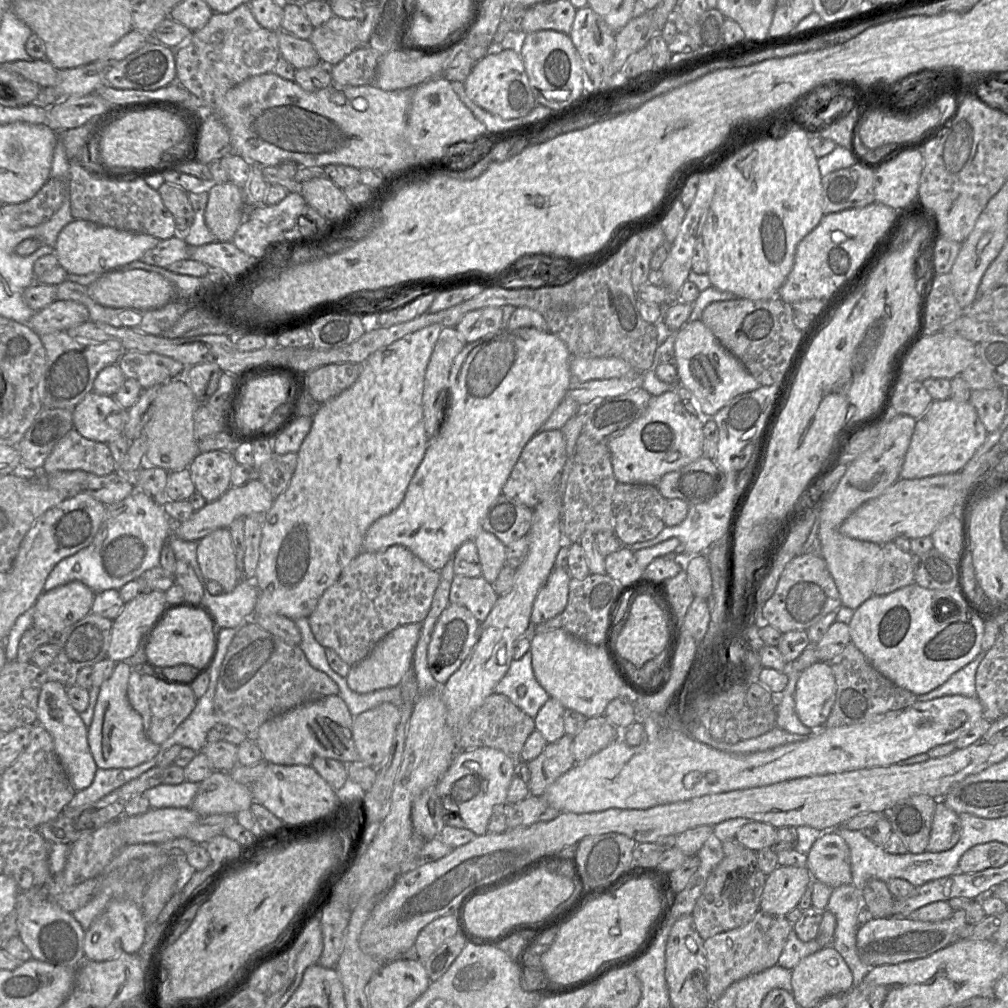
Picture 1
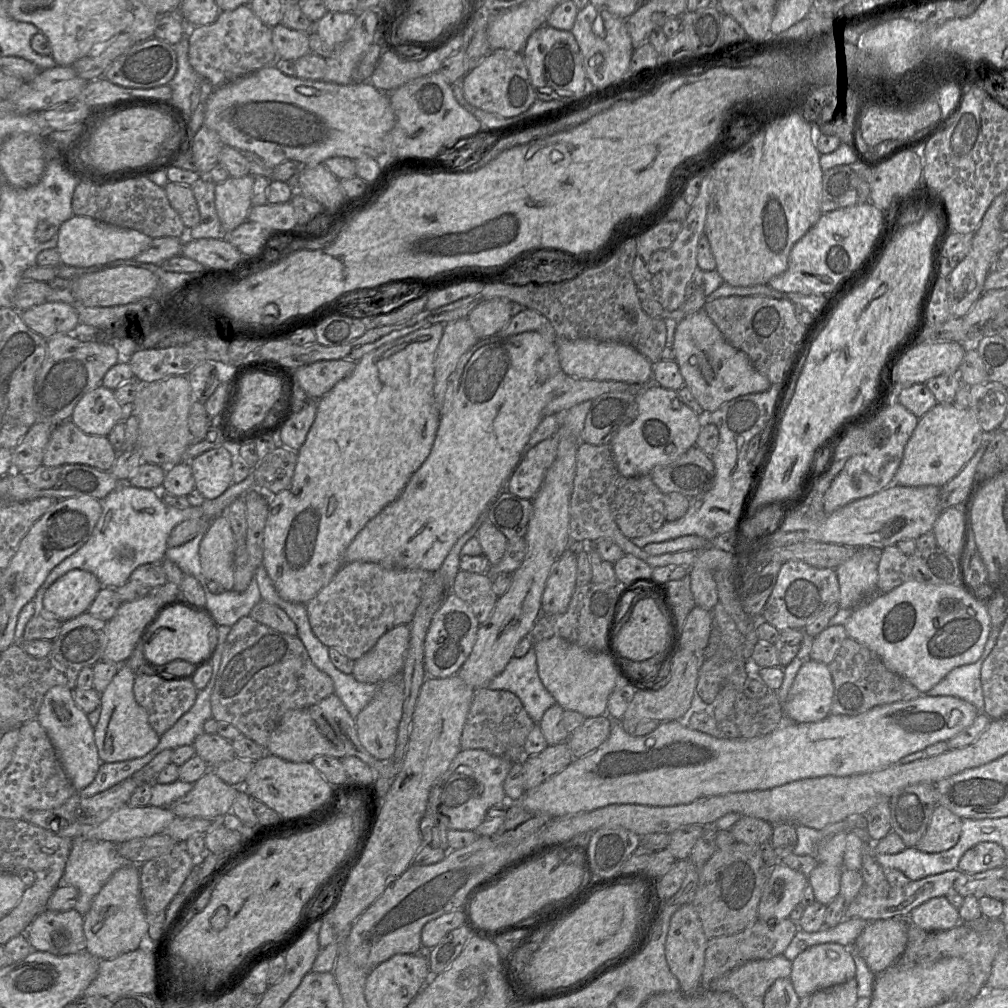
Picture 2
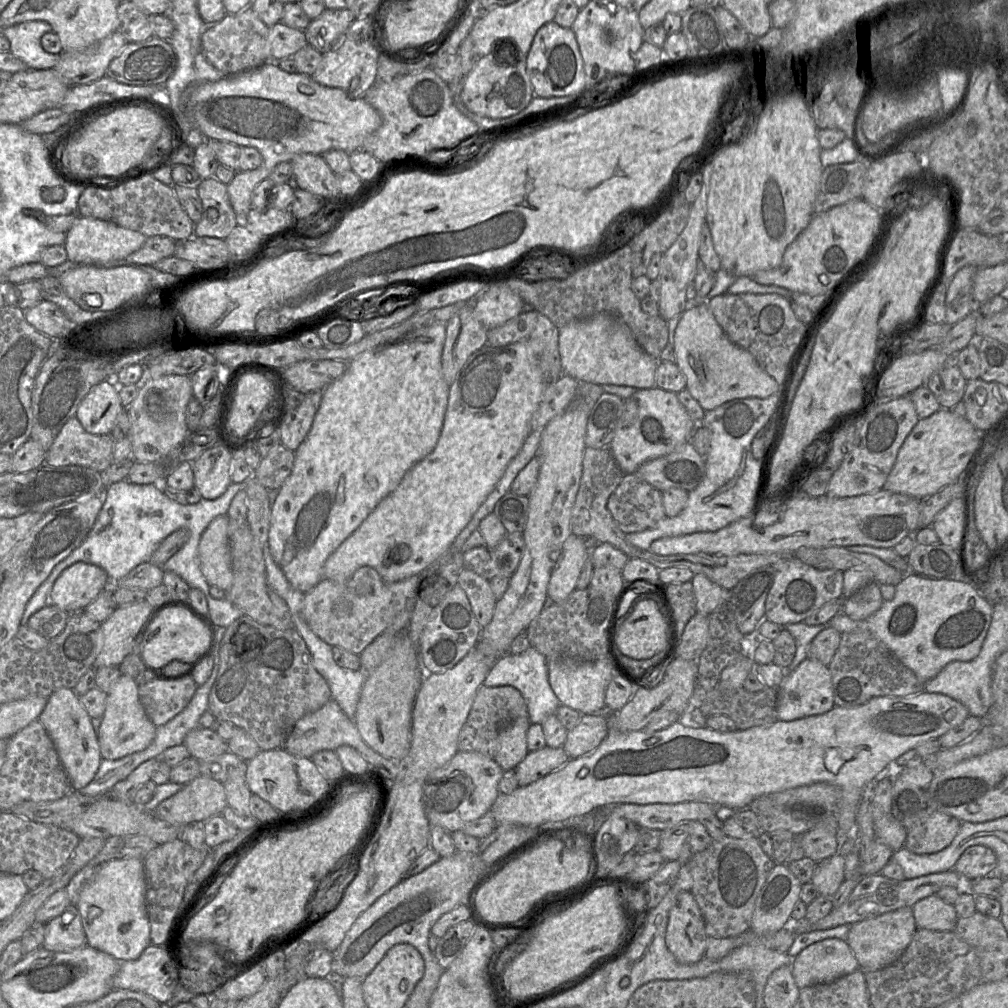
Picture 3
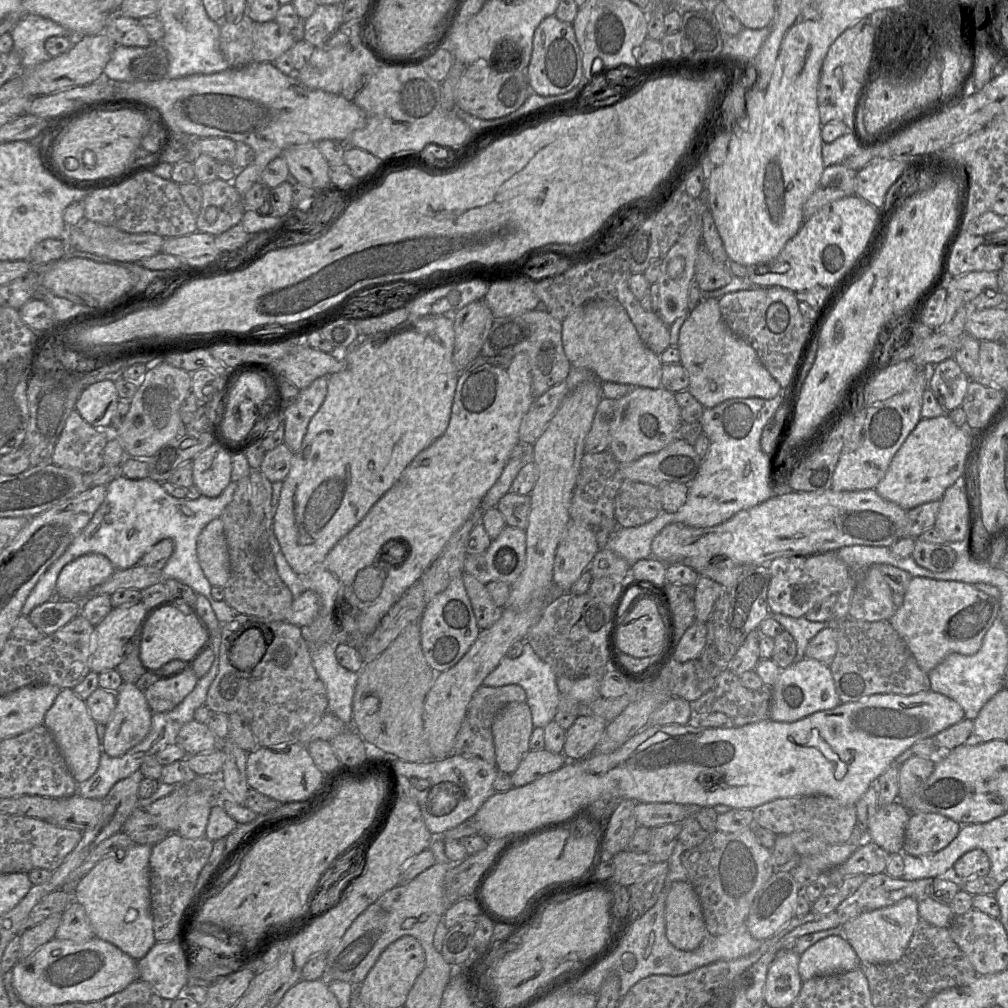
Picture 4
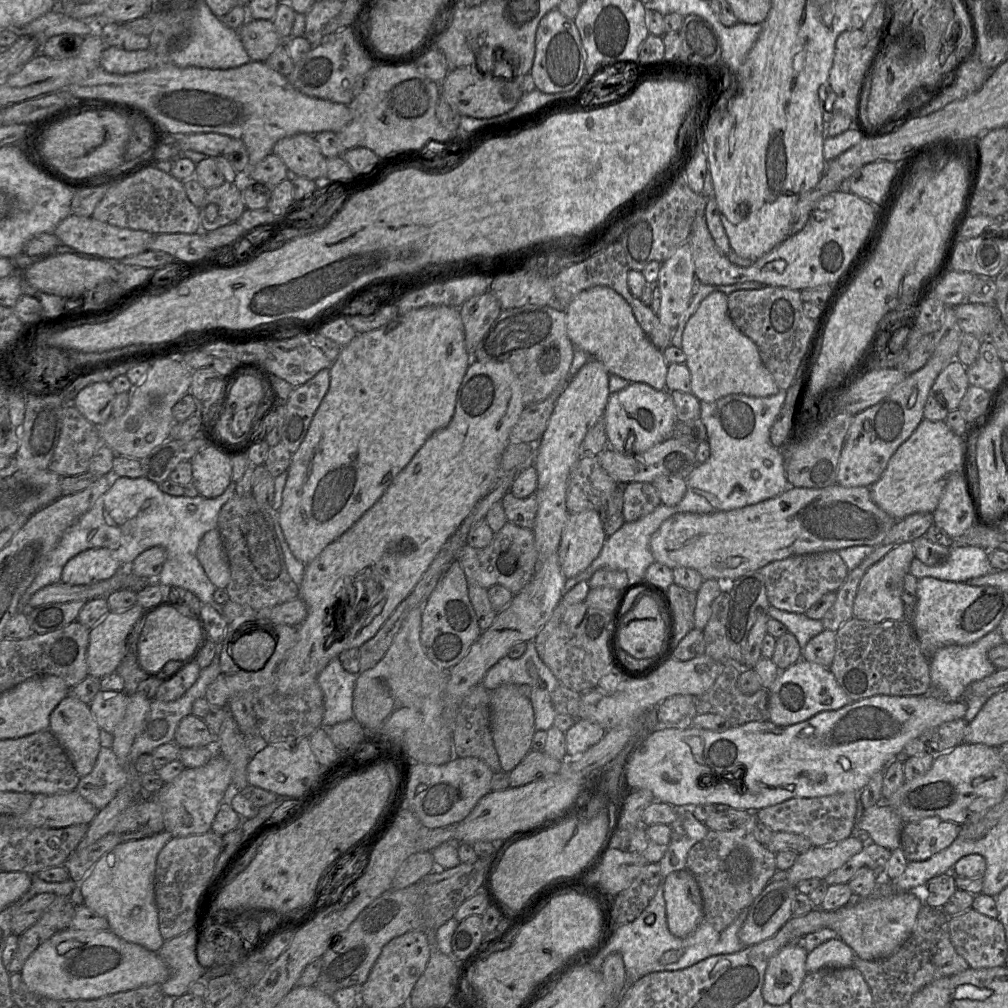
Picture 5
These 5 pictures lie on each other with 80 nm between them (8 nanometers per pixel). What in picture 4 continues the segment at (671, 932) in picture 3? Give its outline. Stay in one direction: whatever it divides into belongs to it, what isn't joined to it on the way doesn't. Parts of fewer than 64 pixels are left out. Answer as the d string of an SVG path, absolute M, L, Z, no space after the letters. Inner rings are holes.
M689 881L671 885L665 906L666 937L677 949L693 951L706 936L699 897Z

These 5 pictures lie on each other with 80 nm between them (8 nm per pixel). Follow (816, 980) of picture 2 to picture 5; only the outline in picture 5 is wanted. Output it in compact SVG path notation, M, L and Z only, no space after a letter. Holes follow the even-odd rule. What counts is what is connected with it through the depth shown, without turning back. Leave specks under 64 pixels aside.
M830 939L808 953L807 973L824 968L847 968L853 966L855 953L841 939Z

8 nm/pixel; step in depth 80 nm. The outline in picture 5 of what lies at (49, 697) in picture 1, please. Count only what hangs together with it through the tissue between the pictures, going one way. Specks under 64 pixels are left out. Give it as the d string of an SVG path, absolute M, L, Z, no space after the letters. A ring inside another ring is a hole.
M69 693L53 709L49 716L49 730L55 735L65 749L80 778L88 775L94 768L100 745L100 727L89 705Z

